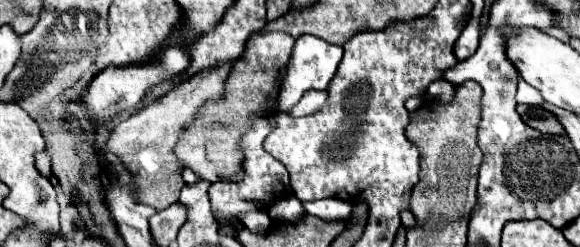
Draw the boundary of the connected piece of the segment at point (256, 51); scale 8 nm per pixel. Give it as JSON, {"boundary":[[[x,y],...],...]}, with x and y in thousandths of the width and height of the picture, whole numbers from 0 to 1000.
{"boundary":[[[483,126],[431,142],[421,223],[397,279],[383,401],[352,417],[352,433],[345,433],[338,457],[331,514],[310,547],[310,579],[303,579],[303,628],[310,628],[317,676],[331,684],[345,725],[366,741],[410,733],[421,717],[421,619],[414,603],[414,555],[434,514],[445,474],[466,474],[476,457],[476,393],[503,182],[507,158]]]}

